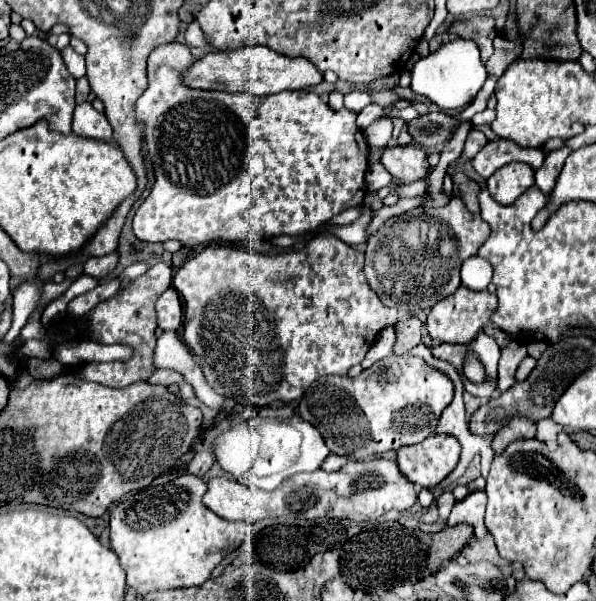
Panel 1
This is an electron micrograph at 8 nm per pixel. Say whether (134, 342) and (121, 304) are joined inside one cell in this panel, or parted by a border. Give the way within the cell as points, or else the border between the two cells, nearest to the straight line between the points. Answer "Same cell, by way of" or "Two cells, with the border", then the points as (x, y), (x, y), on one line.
Same cell, by way of (115, 333)

